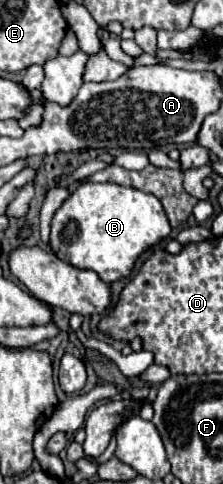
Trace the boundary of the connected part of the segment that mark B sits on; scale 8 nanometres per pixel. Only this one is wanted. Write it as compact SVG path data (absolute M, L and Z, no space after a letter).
M83 183L53 215L51 249L73 267L91 269L113 283L129 277L137 259L169 233L169 219L155 195L115 183Z

